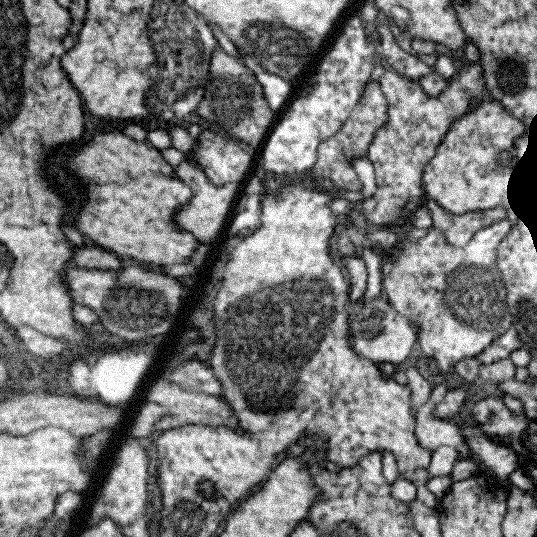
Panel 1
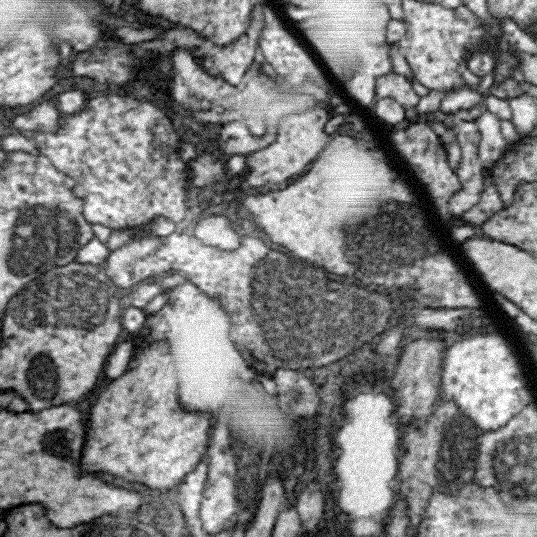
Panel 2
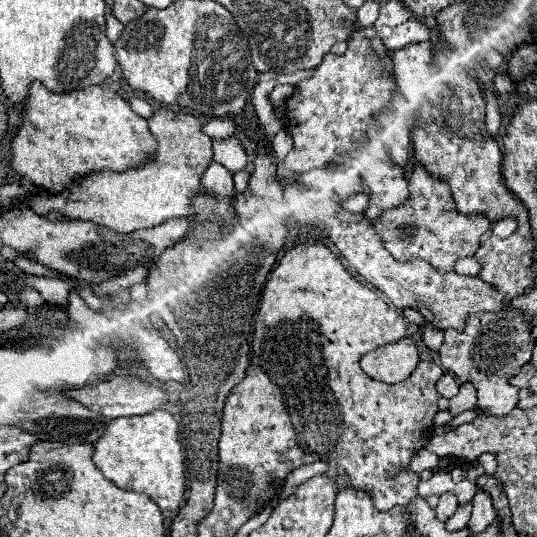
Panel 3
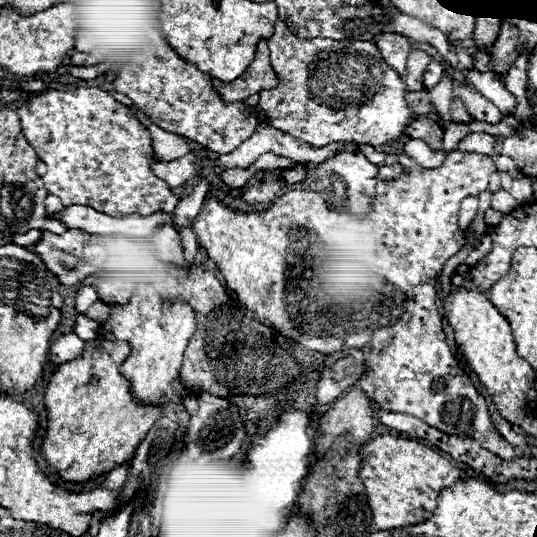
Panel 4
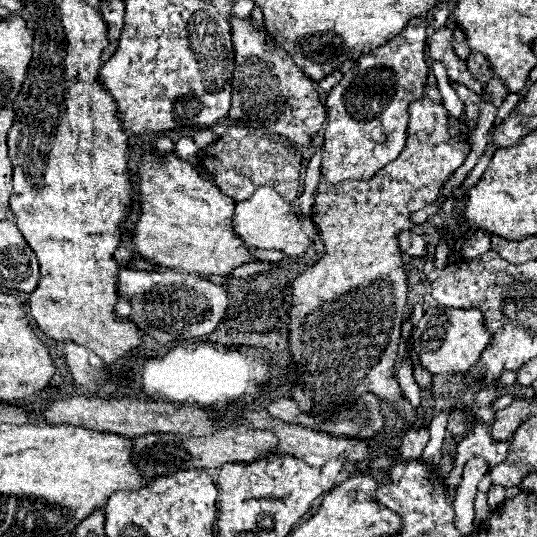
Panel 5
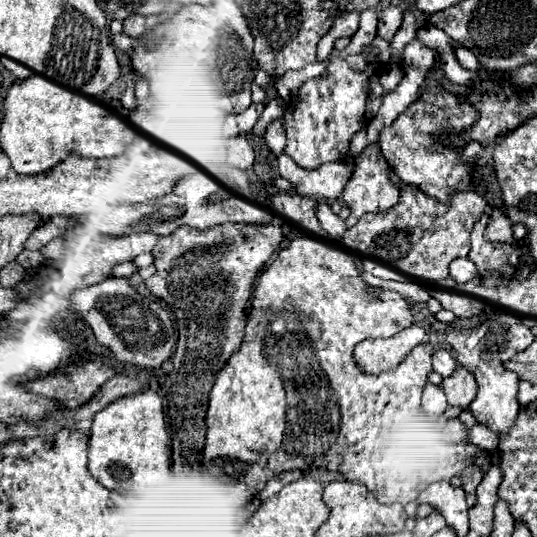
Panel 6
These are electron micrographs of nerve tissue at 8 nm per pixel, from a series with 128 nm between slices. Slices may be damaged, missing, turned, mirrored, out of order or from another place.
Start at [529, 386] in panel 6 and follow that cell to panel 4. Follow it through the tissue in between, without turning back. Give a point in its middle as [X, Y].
[433, 74]

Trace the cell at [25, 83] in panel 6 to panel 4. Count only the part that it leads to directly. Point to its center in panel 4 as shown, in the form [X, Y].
[94, 425]

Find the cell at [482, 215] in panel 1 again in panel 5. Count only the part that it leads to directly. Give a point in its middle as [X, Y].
[517, 252]

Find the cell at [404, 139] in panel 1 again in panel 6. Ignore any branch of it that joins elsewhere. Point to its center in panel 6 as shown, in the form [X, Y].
[416, 240]

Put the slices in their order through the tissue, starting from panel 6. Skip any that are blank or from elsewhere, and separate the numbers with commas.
6, 3, 2, 4, 1, 5

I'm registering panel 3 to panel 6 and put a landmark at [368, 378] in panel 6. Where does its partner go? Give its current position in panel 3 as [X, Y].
[363, 391]

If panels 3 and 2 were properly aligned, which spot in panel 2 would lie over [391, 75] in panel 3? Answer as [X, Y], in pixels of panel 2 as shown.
[99, 127]

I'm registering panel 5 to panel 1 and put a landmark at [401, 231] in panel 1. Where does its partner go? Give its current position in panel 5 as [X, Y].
[452, 250]

